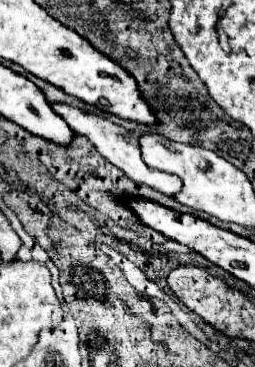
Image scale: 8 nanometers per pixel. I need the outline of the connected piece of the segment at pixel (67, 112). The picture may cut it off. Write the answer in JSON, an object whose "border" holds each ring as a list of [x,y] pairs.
{"border":[[[52,102],[50,106],[52,106],[52,110],[54,110],[58,116],[62,116],[62,118],[66,120],[66,124],[68,124],[76,134],[86,136],[86,138],[94,144],[94,148],[96,148],[110,164],[118,166],[130,180],[134,180],[134,182],[138,182],[138,184],[144,184],[144,186],[150,186],[150,188],[154,188],[154,190],[158,190],[158,192],[162,192],[162,194],[168,194],[168,196],[176,194],[176,192],[180,190],[182,182],[180,182],[174,174],[160,172],[160,170],[152,170],[152,168],[148,168],[148,166],[144,164],[144,160],[142,160],[142,156],[140,156],[138,138],[136,138],[134,134],[130,134],[130,130],[126,130],[126,128],[122,128],[122,126],[118,126],[118,124],[114,124],[114,122],[110,122],[110,120],[98,116],[98,114],[86,112],[86,110],[82,110],[82,108],[70,106],[70,104]]]}

